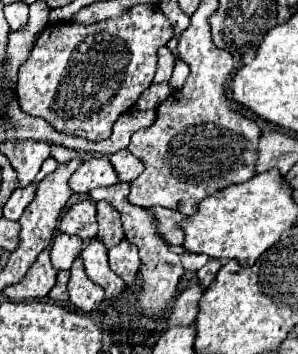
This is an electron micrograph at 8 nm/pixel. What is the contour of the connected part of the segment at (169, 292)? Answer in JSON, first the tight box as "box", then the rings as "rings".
{"box":[89,182,185,318],"rings":[[[117,182],[115,186],[101,186],[101,190],[91,190],[89,198],[95,200],[109,200],[111,206],[115,206],[121,212],[121,220],[123,220],[123,228],[125,228],[125,238],[129,242],[133,242],[139,248],[139,256],[141,256],[141,268],[139,268],[139,278],[143,282],[141,290],[139,290],[139,298],[137,298],[137,310],[159,318],[165,314],[167,304],[175,298],[177,294],[177,286],[185,274],[185,268],[181,264],[181,254],[173,254],[169,244],[165,242],[165,238],[159,234],[157,230],[157,220],[153,218],[153,214],[149,214],[147,208],[141,206],[133,206],[129,204],[127,196],[129,196],[129,182]]]}

